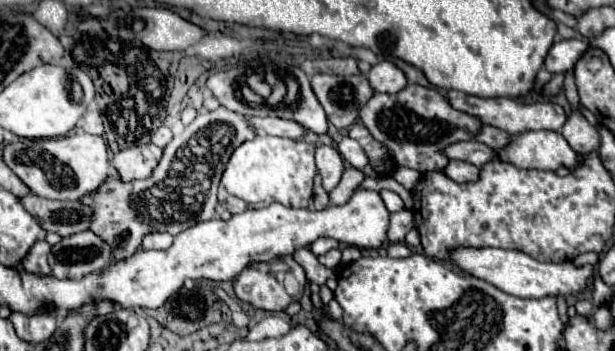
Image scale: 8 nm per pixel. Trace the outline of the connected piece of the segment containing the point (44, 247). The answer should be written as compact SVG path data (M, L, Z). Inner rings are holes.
M36 242L36 246L30 250L30 254L24 258L22 268L28 274L36 276L52 276L50 264L48 264L48 254L50 254L50 244L48 242Z

